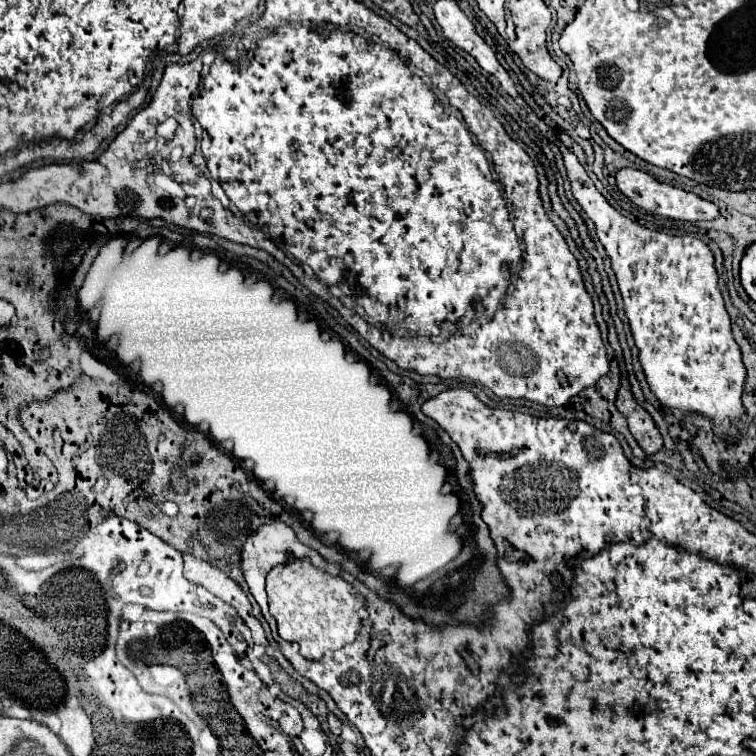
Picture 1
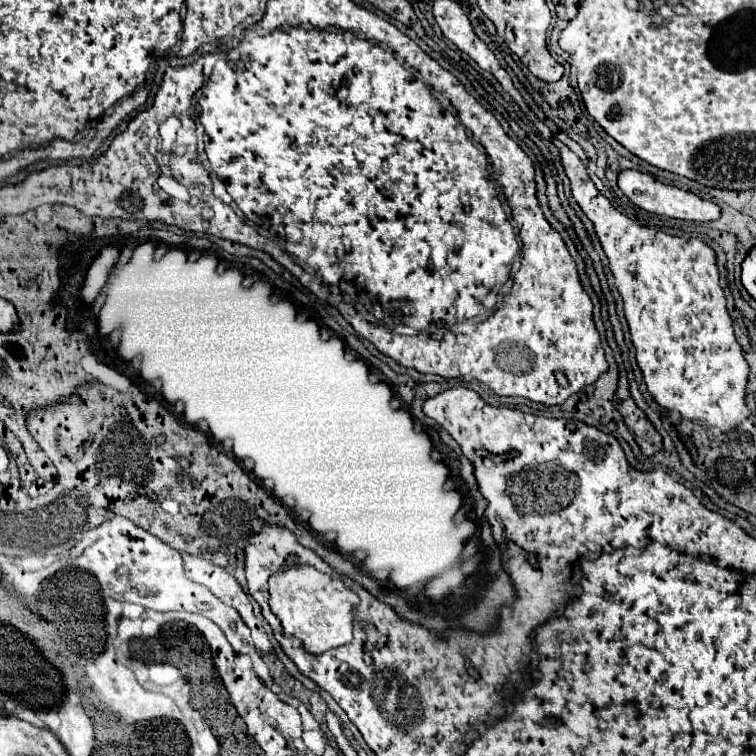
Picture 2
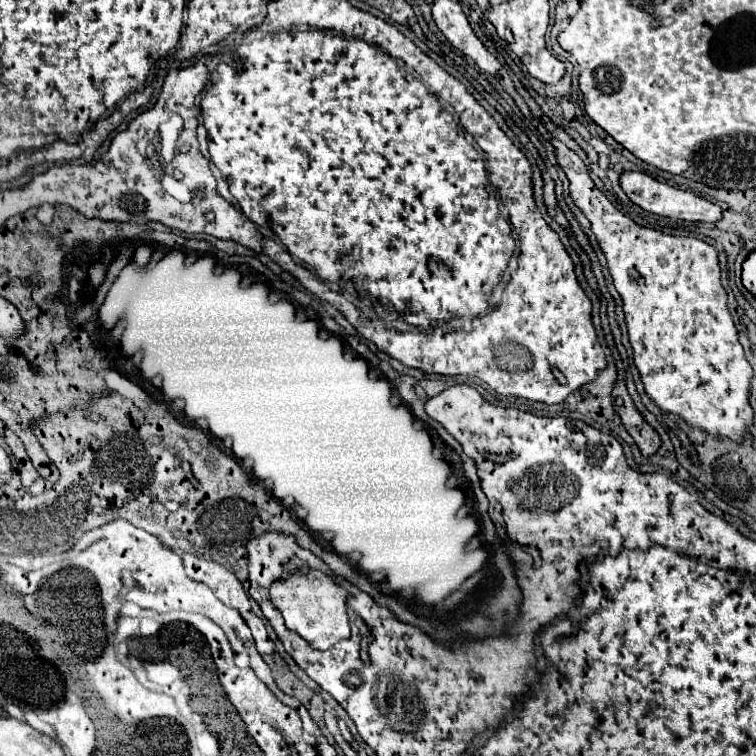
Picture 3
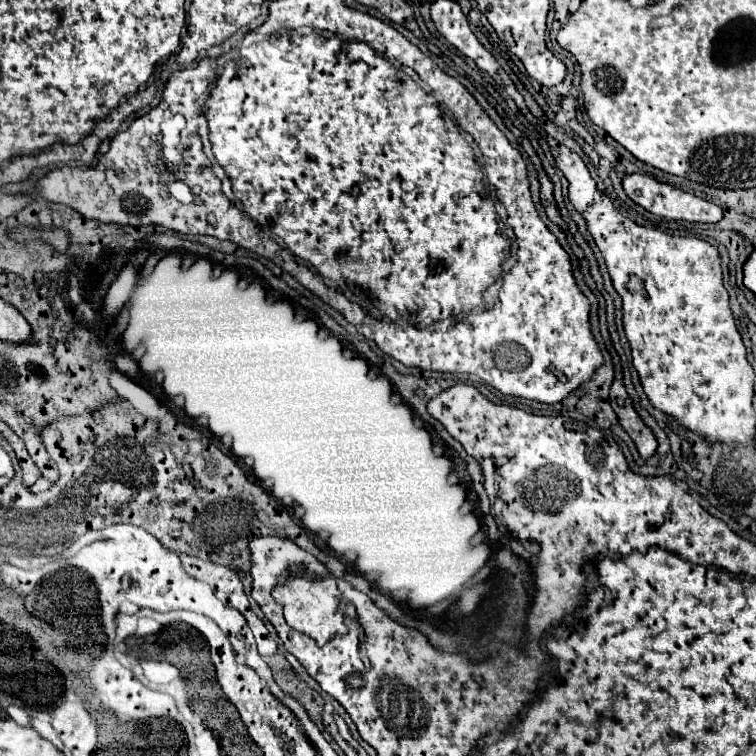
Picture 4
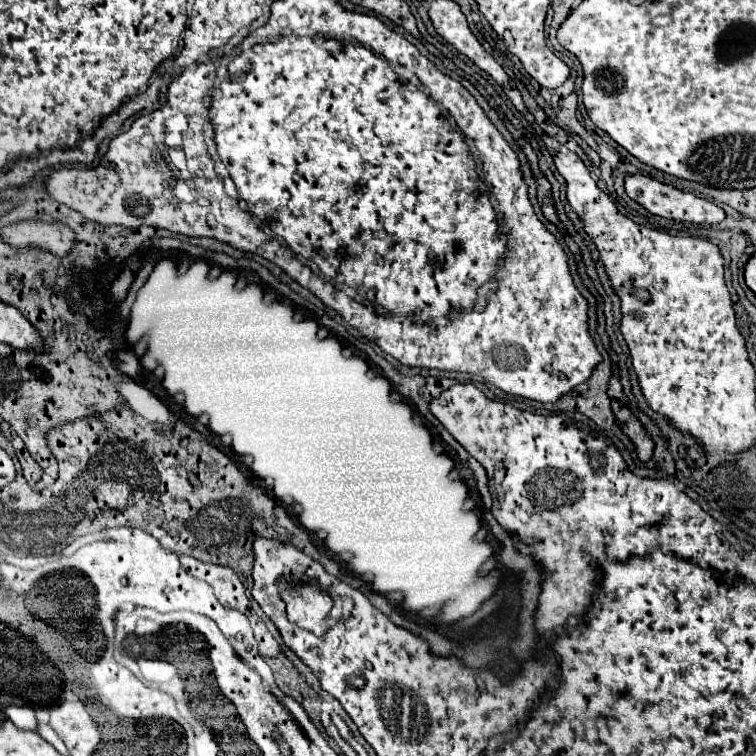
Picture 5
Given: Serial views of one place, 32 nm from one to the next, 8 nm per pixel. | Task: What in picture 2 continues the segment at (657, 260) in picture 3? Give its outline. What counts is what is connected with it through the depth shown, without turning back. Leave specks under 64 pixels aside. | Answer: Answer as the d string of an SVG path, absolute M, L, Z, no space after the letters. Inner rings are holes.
M558 140L562 164L572 184L572 196L584 214L594 222L594 230L610 260L610 270L616 278L618 292L624 300L624 312L636 346L636 360L646 376L648 392L666 410L678 410L688 420L698 420L704 426L716 426L724 434L736 428L750 416L744 402L750 368L742 356L742 348L734 338L732 318L726 310L726 298L718 284L716 254L698 238L678 238L652 228L644 228L620 214L606 196L602 196L590 180L580 158Z

